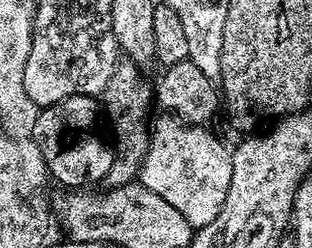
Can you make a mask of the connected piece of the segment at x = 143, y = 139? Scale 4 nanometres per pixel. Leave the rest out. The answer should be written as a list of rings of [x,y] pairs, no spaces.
[[[127,58],[121,59],[116,65],[114,74],[110,74],[110,82],[106,82],[102,93],[102,112],[112,123],[114,139],[114,159],[106,184],[108,188],[117,188],[122,184],[131,184],[139,177],[140,168],[144,164],[144,156],[148,152],[150,139],[150,119],[148,111],[154,108],[154,88],[144,81],[140,73],[141,65]]]

